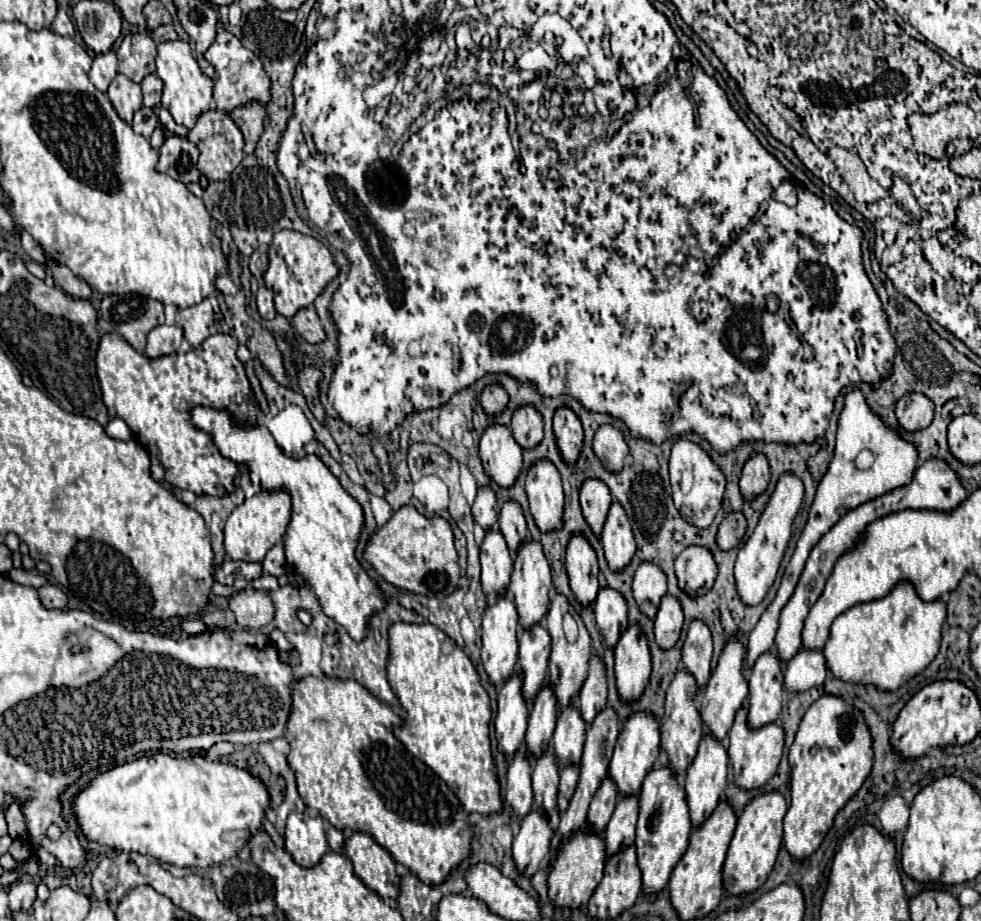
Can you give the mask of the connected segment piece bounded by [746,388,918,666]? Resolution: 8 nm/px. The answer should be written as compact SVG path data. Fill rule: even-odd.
M854 388L850 394L846 394L844 398L844 408L840 412L838 418L838 430L836 430L836 448L834 448L834 456L832 462L826 470L826 474L822 476L814 502L810 506L810 514L808 514L808 522L798 538L796 550L786 566L786 572L782 576L782 584L776 592L776 598L770 602L770 606L764 610L764 614L760 616L760 622L756 624L756 628L750 632L748 636L748 654L746 654L746 666L752 666L760 654L768 652L774 646L774 636L778 630L778 616L780 610L786 606L786 602L790 600L790 596L794 594L794 588L798 584L798 578L804 570L804 564L810 556L810 550L818 544L818 540L852 508L874 500L878 496L882 496L884 492L890 492L892 488L898 488L900 484L908 484L908 480L912 480L912 472L916 470L916 460L918 460L918 450L912 442L906 442L904 438L900 438L892 428L888 428L882 418L878 414L872 412L872 408L866 404L866 398L862 394L860 388ZM862 450L870 450L874 456L874 464L868 470L860 470L856 466L856 456Z

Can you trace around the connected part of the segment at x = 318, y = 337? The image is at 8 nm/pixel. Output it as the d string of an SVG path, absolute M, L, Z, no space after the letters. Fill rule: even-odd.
M304 308L304 310L300 310L290 324L292 324L294 330L296 330L306 342L310 342L310 344L320 344L320 342L324 342L324 338L326 338L324 328L322 328L320 318L318 318L318 314L316 314L314 308Z

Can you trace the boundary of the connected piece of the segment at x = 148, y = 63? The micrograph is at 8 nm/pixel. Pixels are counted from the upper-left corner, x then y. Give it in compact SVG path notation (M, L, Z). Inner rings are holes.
M148 34L124 36L116 54L118 54L118 72L126 74L134 82L142 82L144 76L156 72L154 66L156 44L150 40Z

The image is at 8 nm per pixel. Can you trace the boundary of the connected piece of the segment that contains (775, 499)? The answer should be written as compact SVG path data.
M784 472L778 478L778 484L776 484L760 520L758 520L754 534L748 538L748 542L738 552L734 576L736 576L736 588L740 592L740 598L744 600L744 604L760 604L762 598L766 596L768 588L774 584L774 578L778 574L784 550L786 550L788 540L790 540L792 520L802 506L802 498L804 498L802 480L792 472Z

